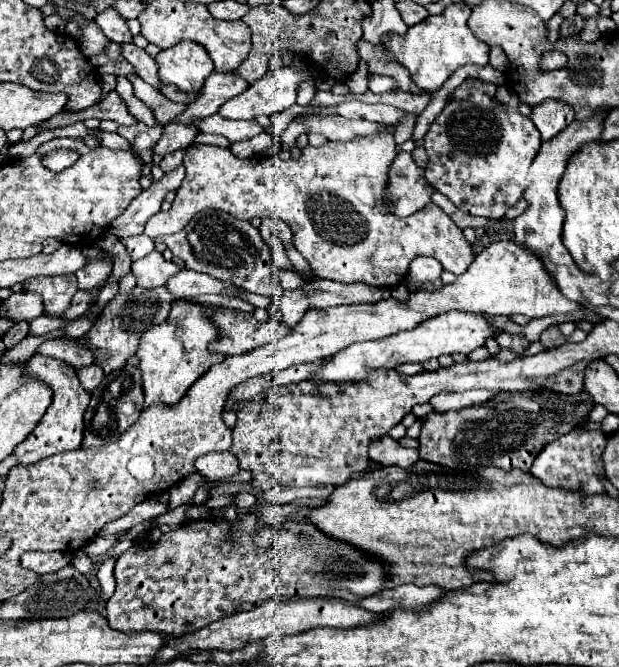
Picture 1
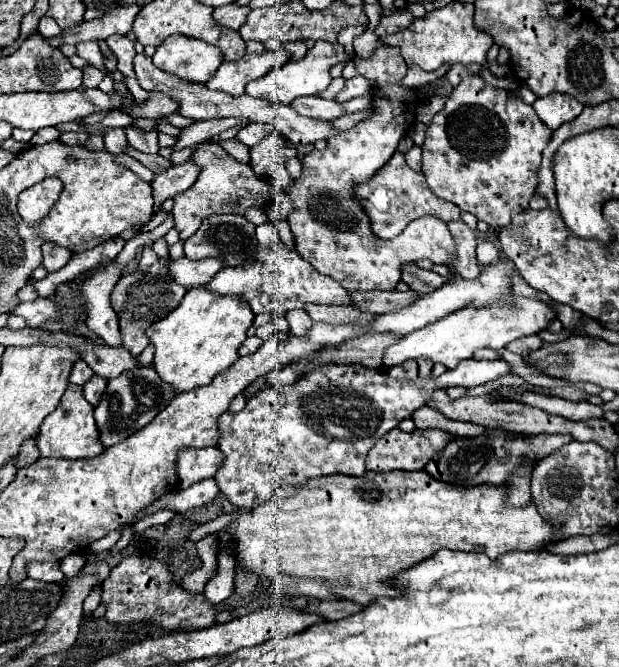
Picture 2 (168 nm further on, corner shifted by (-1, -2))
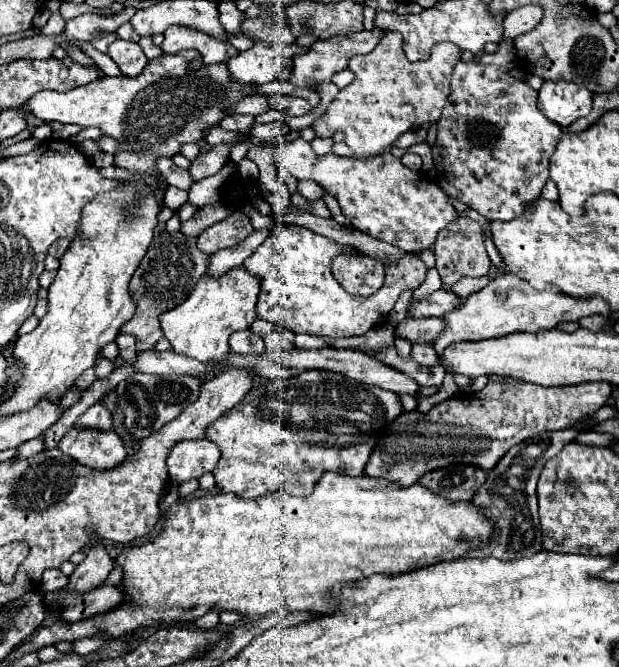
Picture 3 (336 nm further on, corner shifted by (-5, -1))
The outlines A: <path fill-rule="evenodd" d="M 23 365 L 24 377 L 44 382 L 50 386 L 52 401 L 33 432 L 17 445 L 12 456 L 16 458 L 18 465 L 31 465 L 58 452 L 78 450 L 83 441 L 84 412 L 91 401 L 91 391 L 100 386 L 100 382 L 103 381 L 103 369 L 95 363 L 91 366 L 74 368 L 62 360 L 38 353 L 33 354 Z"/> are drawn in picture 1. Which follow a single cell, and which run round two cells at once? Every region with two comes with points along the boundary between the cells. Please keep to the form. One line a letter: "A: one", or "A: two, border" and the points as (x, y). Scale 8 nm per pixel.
A: two, border (75, 368), (74, 374), (79, 383), (90, 393)

